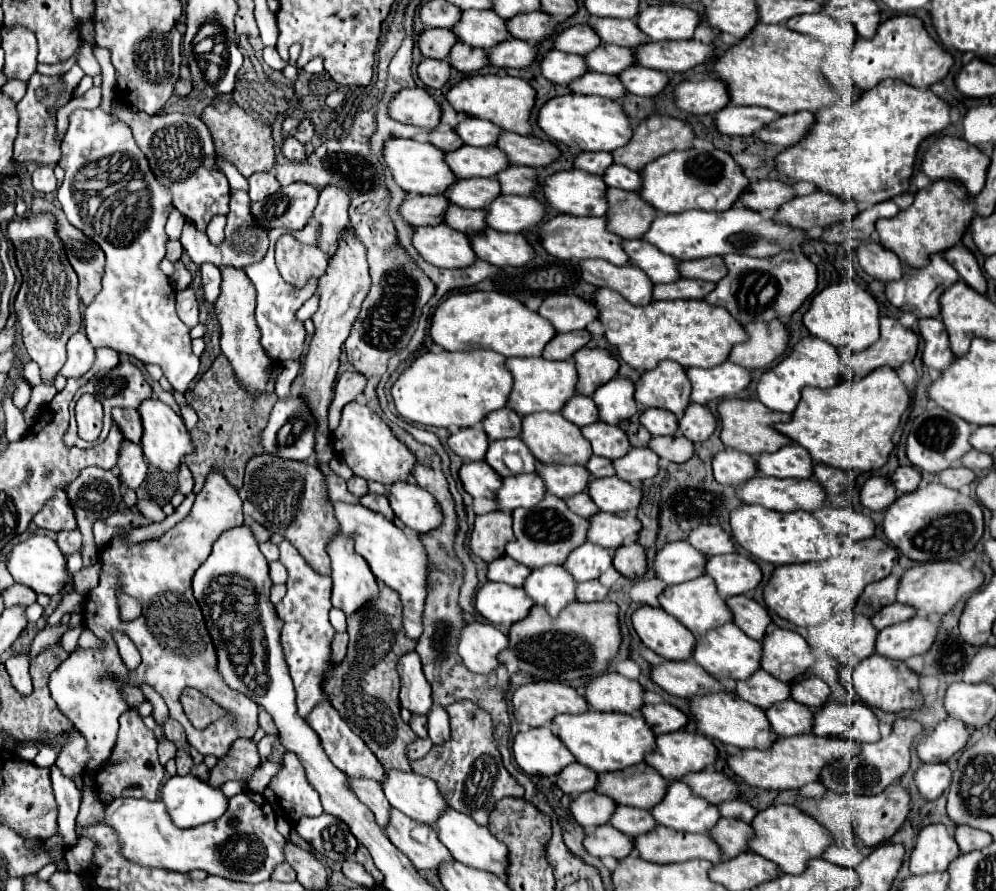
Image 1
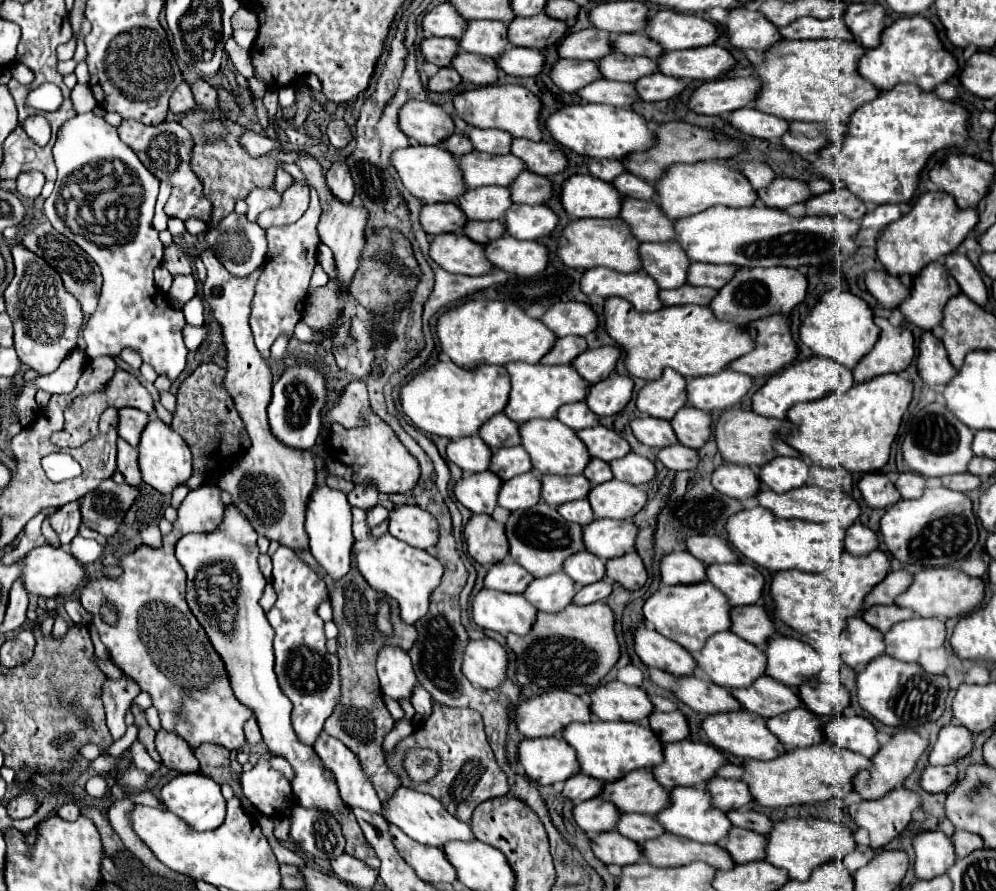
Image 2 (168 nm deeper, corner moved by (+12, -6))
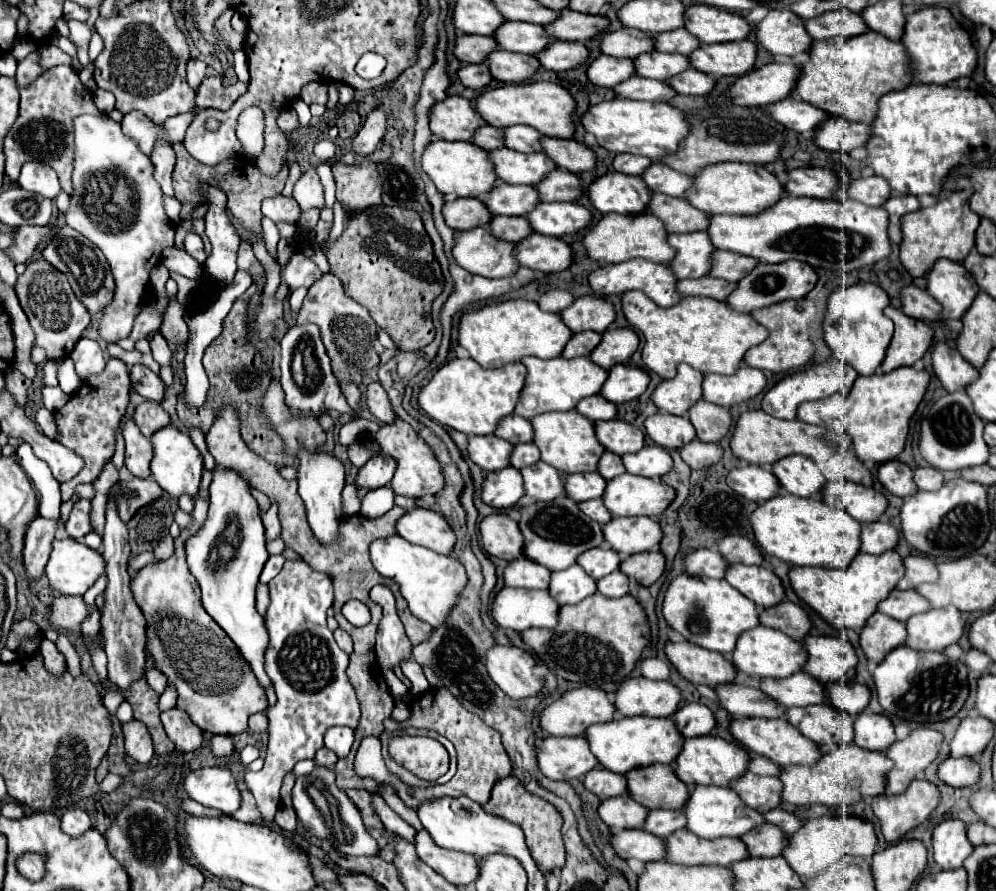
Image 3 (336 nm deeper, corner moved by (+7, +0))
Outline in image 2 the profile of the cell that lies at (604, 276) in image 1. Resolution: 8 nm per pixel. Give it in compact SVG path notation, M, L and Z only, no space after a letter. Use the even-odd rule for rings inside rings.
M593 267L581 277L581 291L585 295L623 297L637 311L657 311L663 307L659 299L659 287L643 271L619 273L607 267Z

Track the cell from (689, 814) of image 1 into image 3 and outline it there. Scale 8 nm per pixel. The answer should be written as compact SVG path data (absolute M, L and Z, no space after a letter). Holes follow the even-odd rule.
M698 785L690 789L690 799L684 805L684 813L688 819L688 829L704 839L718 839L718 837L740 837L748 833L756 825L764 823L762 815L748 805L742 805L740 797L728 787L706 787Z

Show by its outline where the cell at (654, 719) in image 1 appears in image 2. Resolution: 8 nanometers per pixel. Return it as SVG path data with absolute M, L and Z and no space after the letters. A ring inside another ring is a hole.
M657 711L649 717L649 727L659 737L663 737L663 743L683 741L689 737L689 723L681 711L673 711L673 713L659 713Z

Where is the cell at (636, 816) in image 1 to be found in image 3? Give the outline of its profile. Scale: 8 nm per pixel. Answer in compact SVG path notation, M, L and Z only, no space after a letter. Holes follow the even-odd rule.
M652 809L644 821L644 827L648 833L654 833L658 837L668 837L670 833L686 827L686 817L682 811L666 811L666 809Z

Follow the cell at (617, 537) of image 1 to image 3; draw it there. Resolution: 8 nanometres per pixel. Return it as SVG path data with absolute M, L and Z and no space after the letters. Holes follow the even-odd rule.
M614 517L602 525L604 541L620 555L652 551L662 539L660 525L650 517Z

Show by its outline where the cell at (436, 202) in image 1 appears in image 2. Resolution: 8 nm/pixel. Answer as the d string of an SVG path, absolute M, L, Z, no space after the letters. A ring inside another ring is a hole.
M455 203L423 205L421 209L421 225L429 235L463 233L465 223L467 223L467 217Z

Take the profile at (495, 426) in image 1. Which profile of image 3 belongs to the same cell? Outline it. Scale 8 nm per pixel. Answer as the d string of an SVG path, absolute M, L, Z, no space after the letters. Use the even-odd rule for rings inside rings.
M508 415L508 417L504 417L498 423L498 427L496 427L494 433L496 433L496 437L506 439L512 445L528 443L534 437L532 423L528 419L524 419L524 417L520 417L520 415Z

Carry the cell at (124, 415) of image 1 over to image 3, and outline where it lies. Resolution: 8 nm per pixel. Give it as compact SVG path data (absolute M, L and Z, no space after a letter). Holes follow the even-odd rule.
M144 401L136 407L134 411L134 423L140 427L142 435L144 437L152 437L152 433L156 433L158 429L170 425L170 417L168 413L160 407L160 403L150 403L150 401Z

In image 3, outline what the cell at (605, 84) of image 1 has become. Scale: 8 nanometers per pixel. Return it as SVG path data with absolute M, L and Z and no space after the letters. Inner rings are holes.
M632 75L630 79L612 87L616 97L634 101L670 101L676 93L664 81L648 81L646 77Z

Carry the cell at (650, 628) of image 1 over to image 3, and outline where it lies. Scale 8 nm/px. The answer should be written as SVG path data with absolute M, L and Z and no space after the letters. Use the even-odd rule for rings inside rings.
M668 641L664 645L664 655L676 671L694 685L716 687L720 683L734 681L736 675L736 669L724 655L698 647L690 641Z

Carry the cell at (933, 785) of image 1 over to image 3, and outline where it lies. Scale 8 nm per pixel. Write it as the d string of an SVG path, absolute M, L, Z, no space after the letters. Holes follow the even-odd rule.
M962 757L962 759L946 759L938 767L938 779L944 781L950 787L968 787L976 785L980 777L980 767L974 759Z

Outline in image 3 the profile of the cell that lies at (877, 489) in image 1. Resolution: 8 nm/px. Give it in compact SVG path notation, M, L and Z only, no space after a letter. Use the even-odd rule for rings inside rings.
M888 461L884 465L880 465L878 469L878 481L884 485L886 491L890 491L896 497L908 497L912 493L916 493L916 485L912 481L914 471L900 461Z

